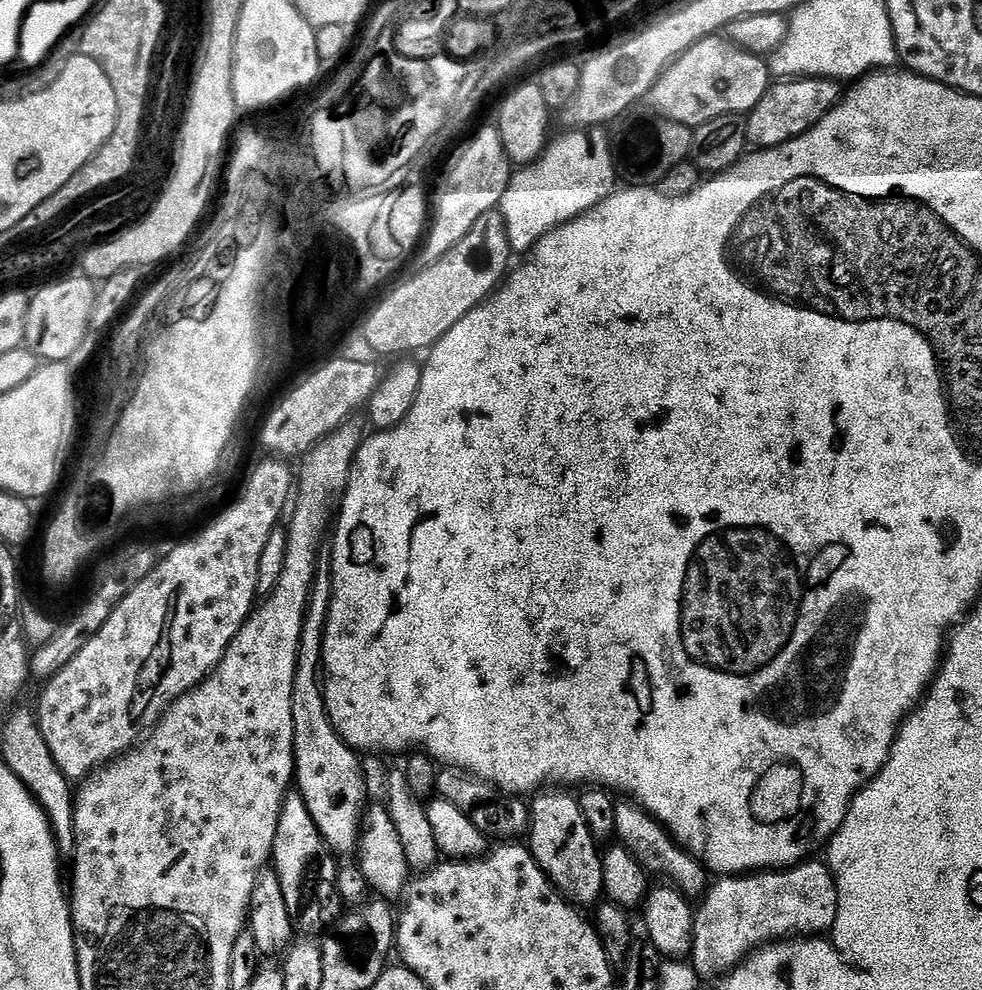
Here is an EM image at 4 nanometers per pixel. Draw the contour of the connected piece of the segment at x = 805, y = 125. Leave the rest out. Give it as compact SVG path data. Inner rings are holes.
M821 76L784 78L773 83L765 96L747 113L746 131L749 145L756 150L777 148L778 145L787 144L802 133L810 131L831 108L840 103L840 88L837 81Z

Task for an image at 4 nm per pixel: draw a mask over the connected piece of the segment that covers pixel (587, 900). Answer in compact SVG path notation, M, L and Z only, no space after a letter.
M546 790L537 791L530 800L527 847L540 869L569 900L580 906L595 905L604 891L604 862L601 849L596 849L597 837L592 835L575 795L542 791Z

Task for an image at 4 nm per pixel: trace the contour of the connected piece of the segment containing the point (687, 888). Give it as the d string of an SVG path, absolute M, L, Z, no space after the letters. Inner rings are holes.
M631 798L616 800L614 826L616 827L615 835L620 836L619 843L627 848L628 853L649 873L665 872L672 879L669 881L688 898L696 895L699 897L705 891L710 876L704 865L696 857L679 847L667 828L656 817L651 816L645 808L641 808L635 800Z

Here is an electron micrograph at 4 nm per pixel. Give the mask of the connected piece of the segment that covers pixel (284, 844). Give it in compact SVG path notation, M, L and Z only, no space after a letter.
M295 790L285 793L284 802L280 807L270 862L278 874L288 912L293 916L316 912L335 897L337 861L321 838L320 831L314 826L305 800Z

